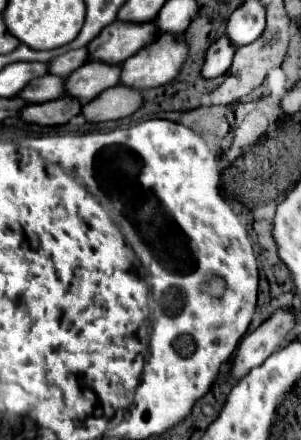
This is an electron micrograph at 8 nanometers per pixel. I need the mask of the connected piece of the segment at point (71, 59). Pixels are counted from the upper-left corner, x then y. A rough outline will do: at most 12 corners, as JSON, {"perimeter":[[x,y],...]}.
{"perimeter":[[86,48],[48,62],[48,74],[70,76],[84,64]]}

